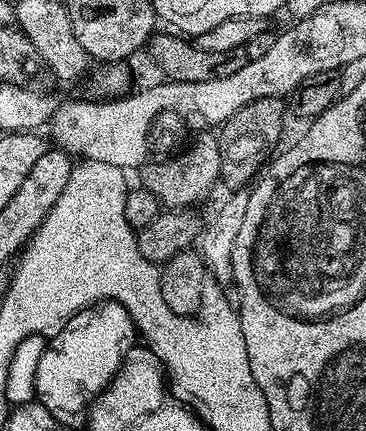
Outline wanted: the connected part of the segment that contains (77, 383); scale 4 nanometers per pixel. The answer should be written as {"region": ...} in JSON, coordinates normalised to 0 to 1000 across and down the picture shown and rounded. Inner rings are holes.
{"region":[[[287,694],[281,703],[260,703],[221,717],[210,731],[191,735],[186,749],[164,768],[150,770],[128,789],[131,807],[109,824],[98,842],[98,916],[96,923],[120,937],[137,961],[208,963],[238,956],[249,933],[290,900],[295,886],[322,865],[350,812],[374,794],[377,770],[361,747],[355,726],[328,703]]]}

